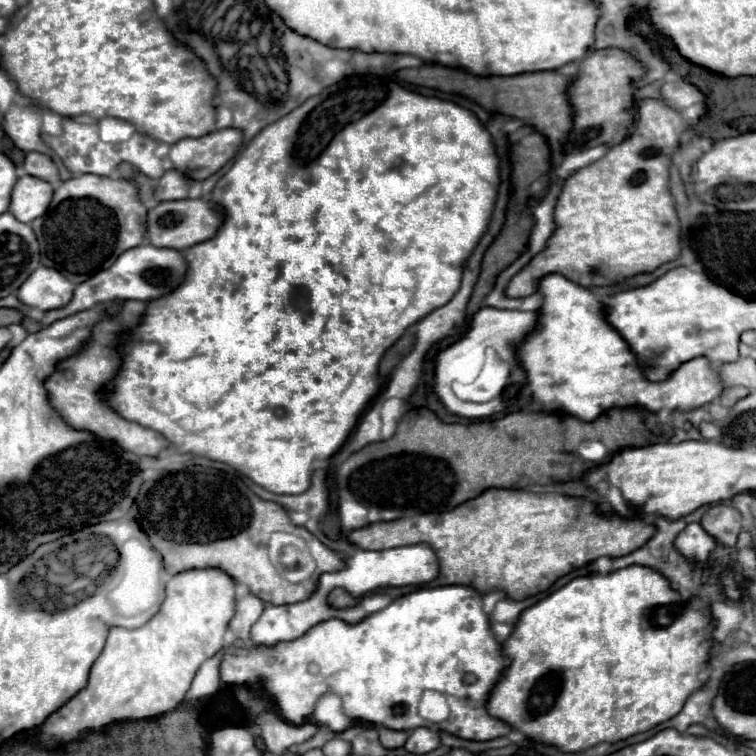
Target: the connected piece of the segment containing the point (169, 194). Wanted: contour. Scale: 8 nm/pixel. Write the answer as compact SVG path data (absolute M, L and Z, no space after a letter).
M168 170L158 180L156 190L154 190L154 198L158 202L162 202L162 200L180 200L180 198L188 196L188 188L190 188L190 182L184 174L180 174L176 170Z

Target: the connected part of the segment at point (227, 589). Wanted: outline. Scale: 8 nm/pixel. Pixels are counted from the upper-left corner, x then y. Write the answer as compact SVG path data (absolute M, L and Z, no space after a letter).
M216 568L172 576L160 610L144 626L136 630L110 628L106 648L90 670L88 686L46 718L38 728L40 744L54 750L88 730L104 730L110 722L156 718L176 710L200 664L224 648L224 632L234 616L234 588L232 578Z

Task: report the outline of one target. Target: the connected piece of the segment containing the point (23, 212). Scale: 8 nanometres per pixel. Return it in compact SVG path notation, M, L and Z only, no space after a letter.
M22 176L14 184L8 212L20 222L32 222L44 216L52 198L52 186L34 176Z

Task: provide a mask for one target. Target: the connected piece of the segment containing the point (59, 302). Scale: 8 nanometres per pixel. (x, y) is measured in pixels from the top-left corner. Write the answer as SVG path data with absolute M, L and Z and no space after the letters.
M40 266L28 276L16 296L22 304L48 312L54 308L64 308L72 300L72 292L74 284L68 282L58 270Z

